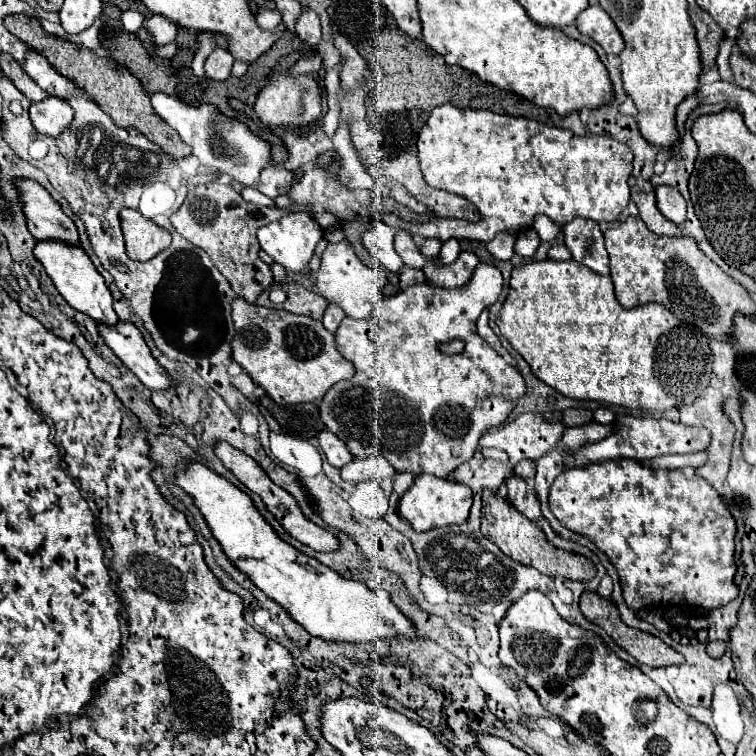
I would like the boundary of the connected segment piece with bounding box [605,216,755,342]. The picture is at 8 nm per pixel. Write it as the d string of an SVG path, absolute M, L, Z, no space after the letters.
M629 216L625 222L619 222L605 232L605 246L611 258L611 278L615 284L615 296L623 308L637 308L649 302L663 304L671 308L671 312L675 312L679 320L687 324L695 324L707 336L723 340L723 342L729 340L731 320L735 312L755 314L755 302L749 298L747 290L739 282L735 282L731 276L727 276L715 262L711 262L699 250L697 242L691 236L683 236L683 238L655 236L639 216L637 218Z

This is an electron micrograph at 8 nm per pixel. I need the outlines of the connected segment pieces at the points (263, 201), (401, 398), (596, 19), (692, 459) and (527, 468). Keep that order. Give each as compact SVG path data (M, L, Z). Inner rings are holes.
M243 188L241 196L243 196L245 200L251 200L251 202L257 204L257 206L273 206L273 200L267 198L263 192L259 192L257 188Z
M483 264L483 266L477 266L471 280L461 286L461 288L441 288L441 286L433 286L431 282L419 282L419 284L413 284L411 288L405 288L401 290L399 294L391 296L391 298L385 298L377 308L373 308L371 316L363 318L363 320L355 320L355 318L345 318L341 322L341 326L337 328L335 332L335 338L337 338L337 350L355 364L355 376L349 378L349 380L343 380L343 382L337 382L335 386L331 386L327 390L327 394L323 396L323 406L321 406L321 420L325 422L325 426L335 434L339 436L339 440L343 440L347 444L347 448L351 450L353 456L357 458L365 458L365 456L371 456L371 454L383 454L389 464L397 470L397 472L409 472L413 476L419 476L423 472L427 474L433 474L437 478L447 478L459 464L467 462L473 452L475 452L475 446L477 446L477 440L481 438L481 434L491 428L491 426L497 426L501 424L509 414L511 414L511 408L517 404L517 400L525 394L525 380L521 376L521 372L507 364L483 338L477 336L477 330L475 330L475 322L481 314L483 308L491 306L497 296L501 294L501 286L503 286L503 276L501 272L491 266L491 264ZM451 340L463 340L465 342L465 350L461 354L455 354L455 356L445 356L437 350L435 342L451 342Z
M589 6L579 14L575 26L581 34L591 36L607 54L619 54L625 46L621 32L601 6Z
M705 451L684 454L684 455L664 455L653 458L647 462L649 468L657 469L680 469L687 477L695 474L695 468L702 466L707 461Z
M521 460L521 462L515 466L515 474L521 476L521 478L533 478L533 476L535 476L535 462L531 462L531 460Z

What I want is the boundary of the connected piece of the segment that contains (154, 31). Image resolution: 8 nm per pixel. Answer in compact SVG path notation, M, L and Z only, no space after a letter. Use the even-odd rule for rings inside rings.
M153 16L145 20L145 28L149 30L149 34L153 36L155 44L171 44L177 38L177 26L173 26L171 20L167 20L165 16Z

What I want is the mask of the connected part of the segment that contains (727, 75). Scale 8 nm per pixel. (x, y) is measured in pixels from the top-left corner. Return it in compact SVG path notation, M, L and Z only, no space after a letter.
M723 46L719 50L719 56L717 56L717 72L719 72L719 78L723 82L733 82L733 72L731 72L731 66L729 66L729 56L731 56L731 46Z

